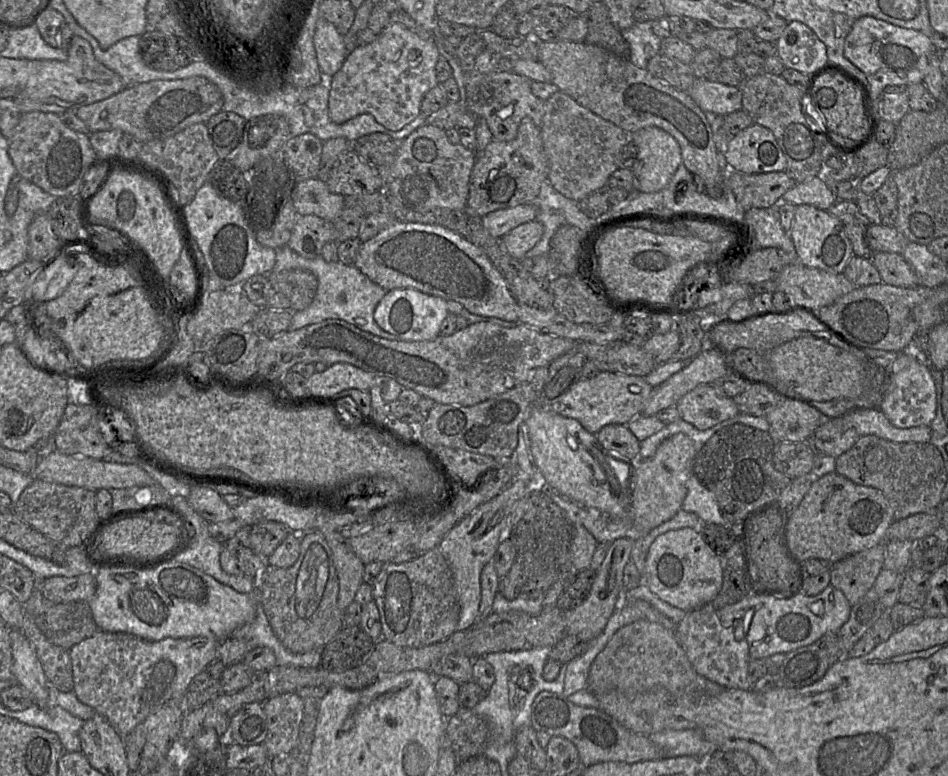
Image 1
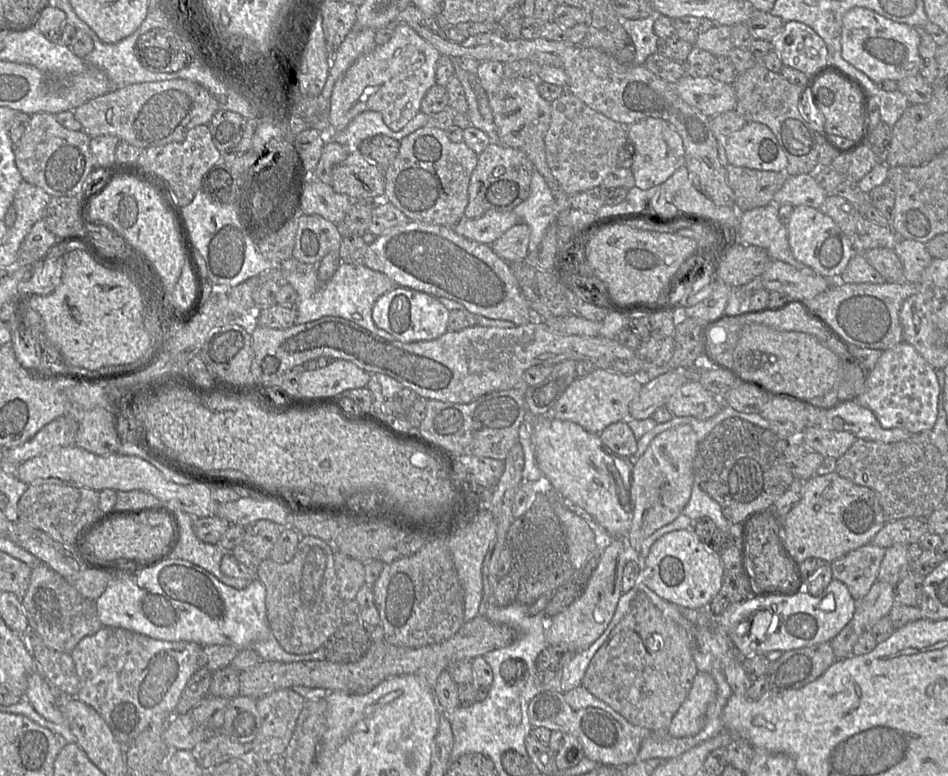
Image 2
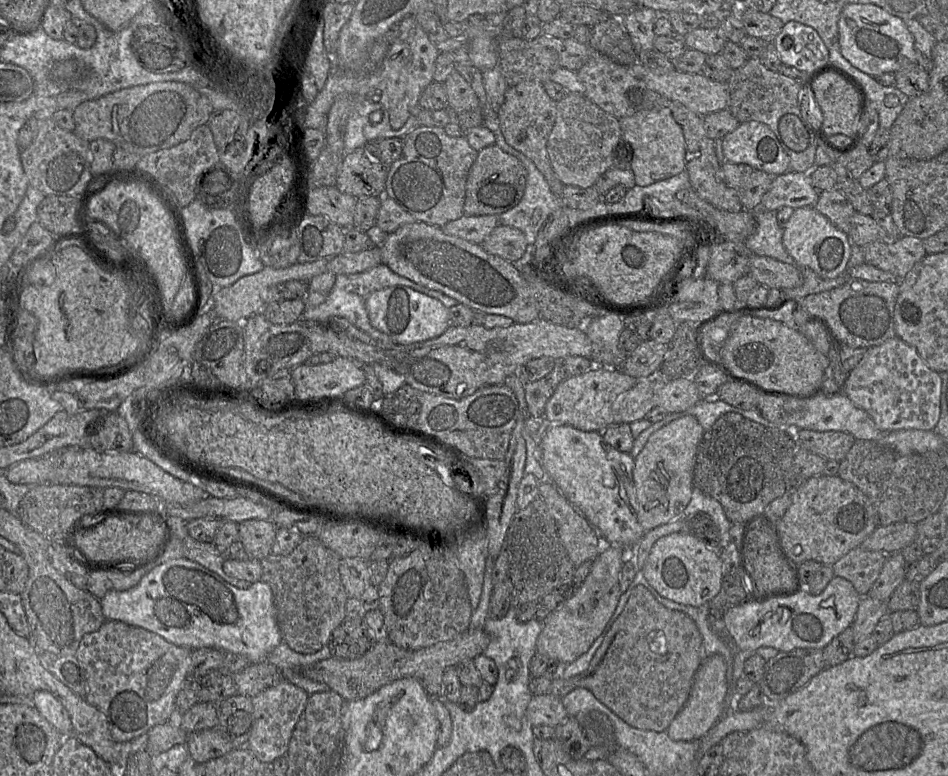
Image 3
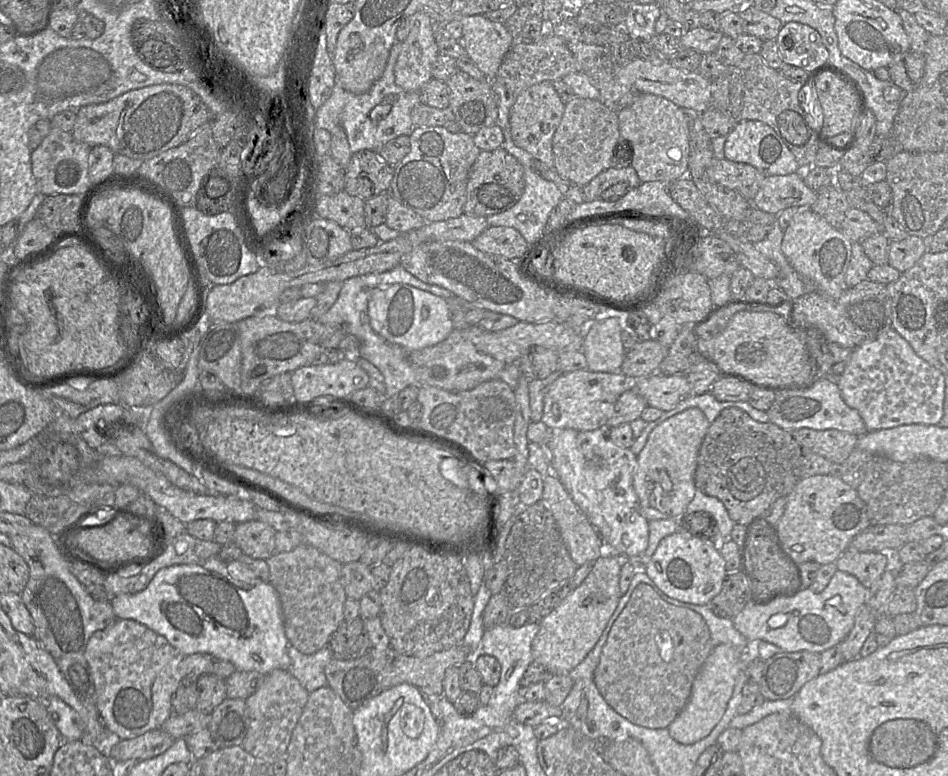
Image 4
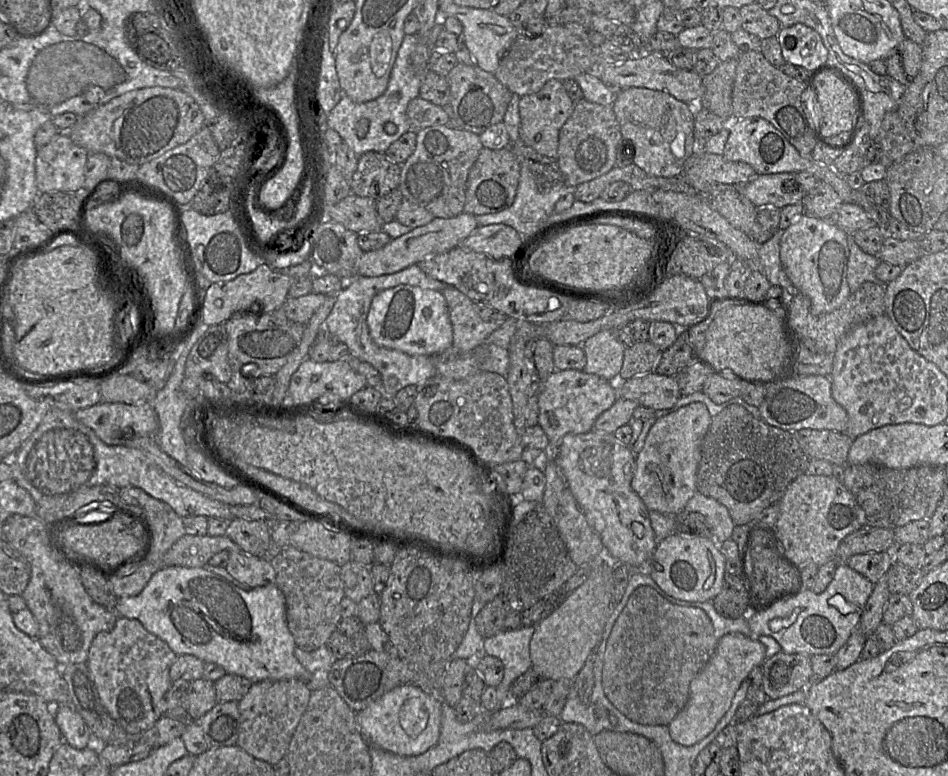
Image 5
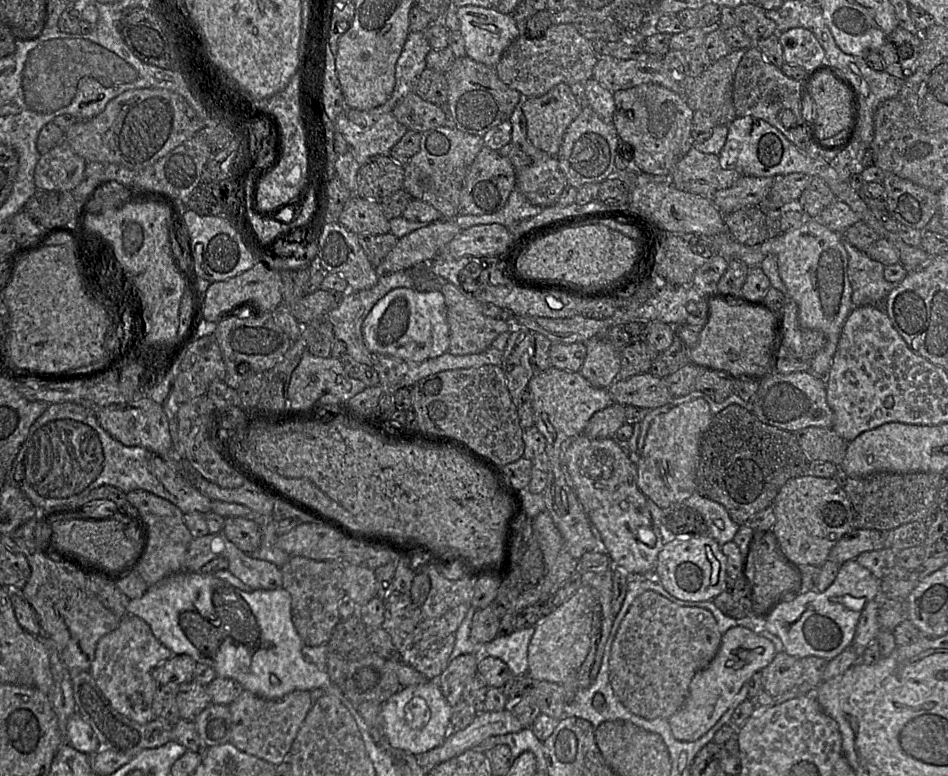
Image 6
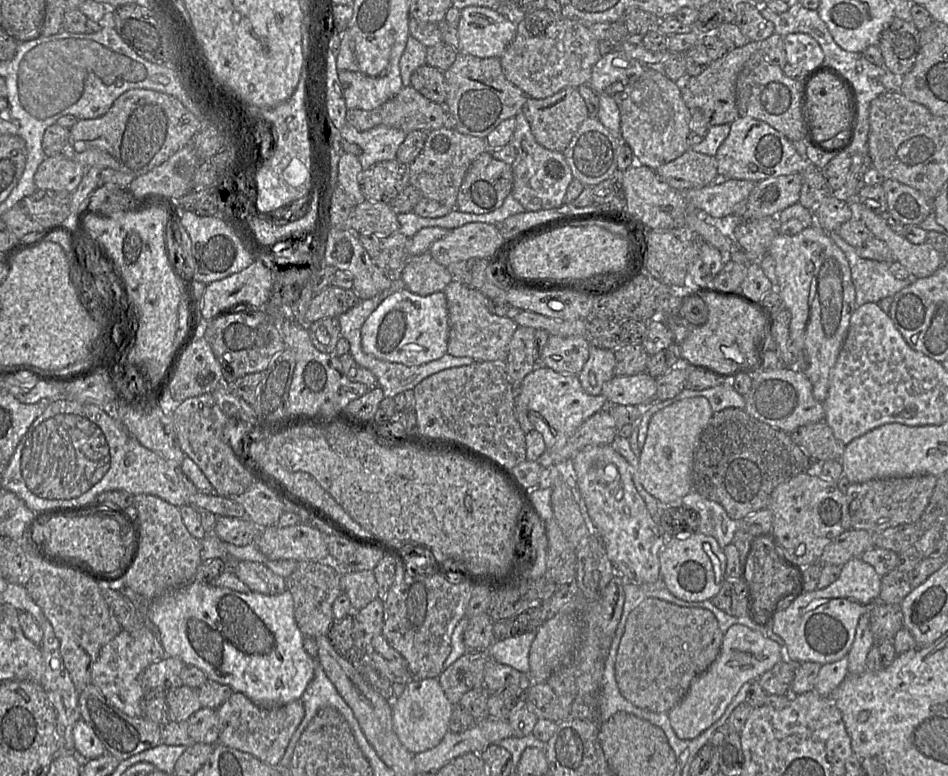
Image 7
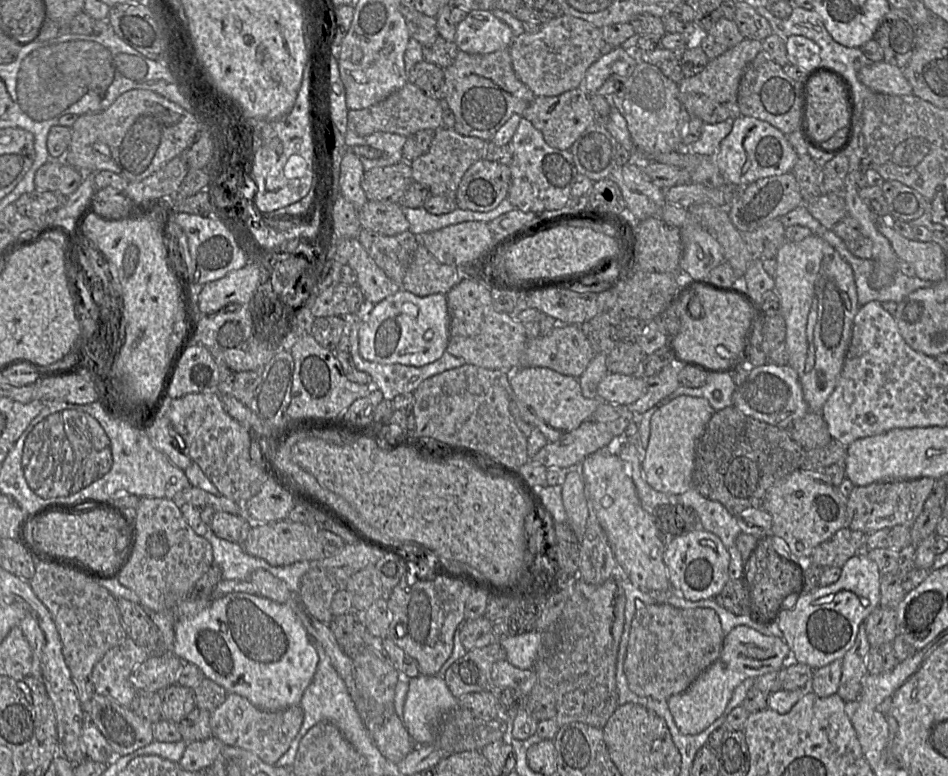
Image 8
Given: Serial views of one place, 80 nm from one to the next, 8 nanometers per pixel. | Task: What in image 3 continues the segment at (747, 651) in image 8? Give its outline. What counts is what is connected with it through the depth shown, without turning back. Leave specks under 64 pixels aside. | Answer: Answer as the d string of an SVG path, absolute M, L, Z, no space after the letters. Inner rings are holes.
M720 655L706 657L698 668L689 698L670 723L667 733L676 741L692 741L704 736L723 717L723 701L727 692L727 665Z

